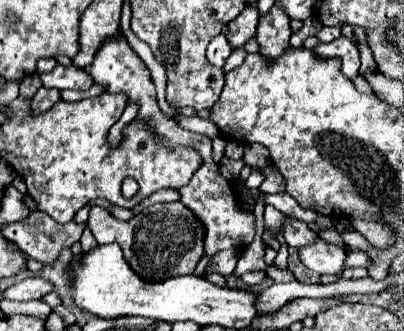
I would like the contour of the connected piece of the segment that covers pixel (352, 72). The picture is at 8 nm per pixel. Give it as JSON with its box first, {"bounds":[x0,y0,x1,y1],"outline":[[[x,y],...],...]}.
{"bounds":[314,36,360,78],"outline":[[[340,36],[340,38],[336,38],[334,42],[328,42],[328,44],[318,44],[314,48],[314,52],[318,56],[322,56],[322,58],[332,58],[332,56],[342,58],[342,72],[348,78],[356,78],[358,76],[360,52],[358,52],[356,44],[352,40],[348,40],[346,36]]]}

